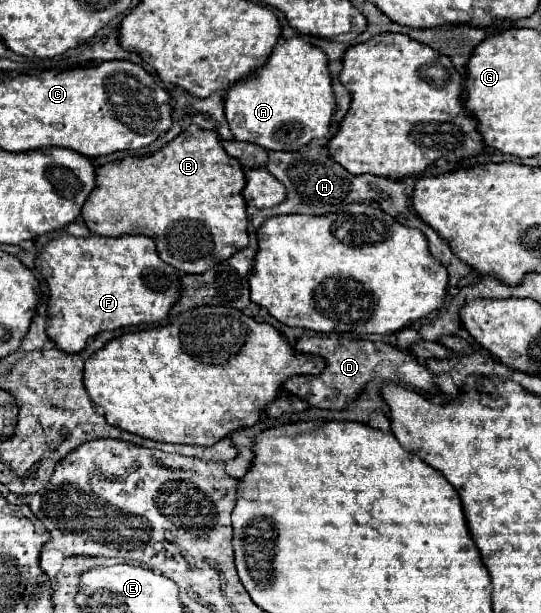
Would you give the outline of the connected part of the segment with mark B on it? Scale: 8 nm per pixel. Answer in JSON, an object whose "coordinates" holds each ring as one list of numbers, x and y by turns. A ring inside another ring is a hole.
{"coordinates":[[190,125,176,139,148,157,126,157,98,167,96,189,82,207,82,217,96,235,148,235,156,241,158,253,168,265,186,273,204,273,232,257,236,251,248,247,248,215,242,197,244,185,244,167,224,151,220,137,214,131]]}

